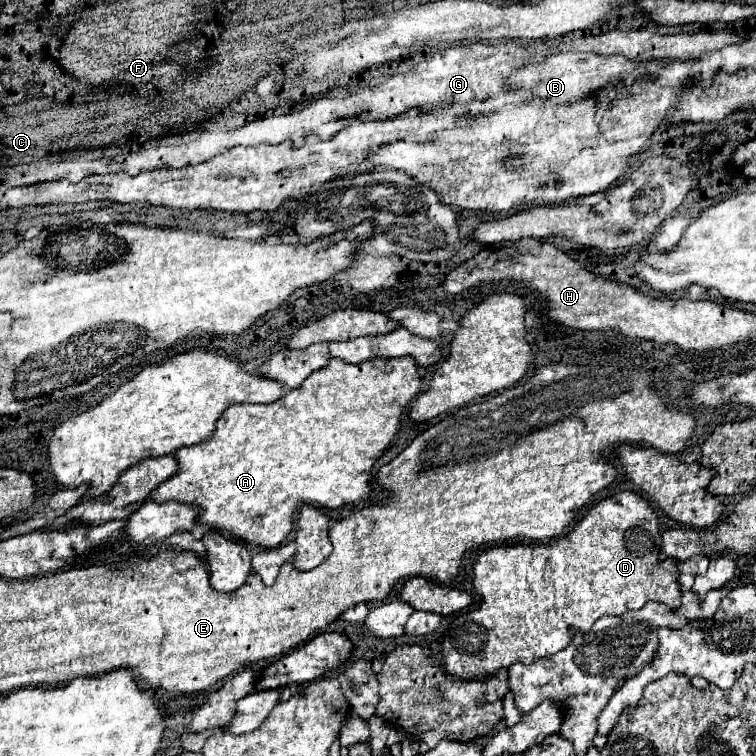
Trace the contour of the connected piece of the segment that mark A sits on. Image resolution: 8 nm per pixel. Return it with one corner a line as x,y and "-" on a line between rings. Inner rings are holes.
389,358
389,360
367,360
363,364
345,364
343,360
329,360
329,364
321,370
315,370
311,376
307,376
303,380
303,384
295,390
291,390
289,394
285,394
283,398
279,398
273,404
237,404
231,406
223,412
223,416
217,420
215,432
211,438
193,444
193,446
185,446
173,452
175,460
177,460
177,472
167,478
165,482
161,482
151,494
149,500
151,502
179,502
179,504
187,504
187,506
195,506
199,510
197,514
197,524
209,526
215,532
227,532
229,536
245,542
245,544
253,544
253,546
265,546
265,548
277,548
287,534
291,532
293,526
293,516
297,512
297,508
301,508
301,504
313,504
321,506
321,508
341,508
345,504
353,504
357,500
363,500
369,496
371,492
371,468
375,464
375,460
381,456
381,452
391,444
393,436
399,430
399,420
403,414
405,404
409,404
417,392
419,392
419,382
421,382
421,374
417,370
417,364
413,362
413,358

